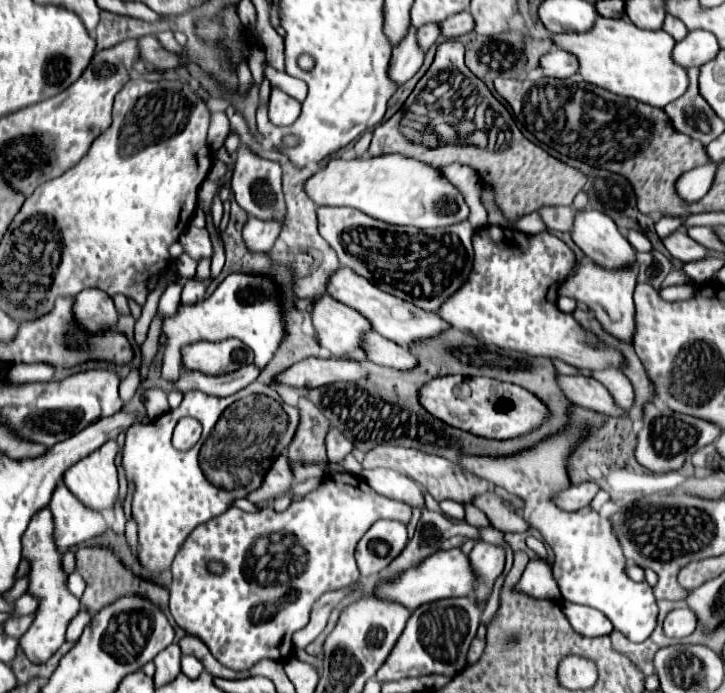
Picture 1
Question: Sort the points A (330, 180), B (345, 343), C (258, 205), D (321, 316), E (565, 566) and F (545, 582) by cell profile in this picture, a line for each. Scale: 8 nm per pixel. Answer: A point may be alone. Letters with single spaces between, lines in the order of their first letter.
A
B D
C
E
F

